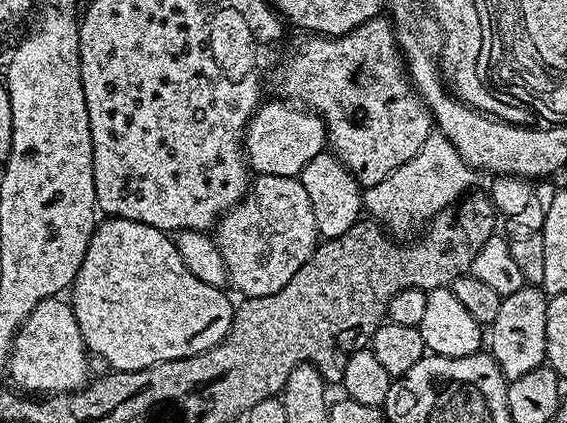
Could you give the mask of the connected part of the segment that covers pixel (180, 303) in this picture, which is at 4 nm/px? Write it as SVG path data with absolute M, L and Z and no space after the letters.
M118 216L102 219L96 230L93 231L93 237L87 246L87 254L83 254L83 266L71 285L72 292L73 313L79 322L79 330L83 334L86 349L93 356L106 360L114 372L138 372L144 368L153 368L159 362L182 360L188 356L203 354L215 347L227 335L233 325L234 301L229 301L224 296L226 293L222 289L207 286L207 282L199 282L199 278L195 278L195 274L191 274L191 270L187 270L187 266L183 266L183 258L179 258L176 243L166 233L161 232L155 226L147 226L143 222L131 222L127 218L119 218Z

